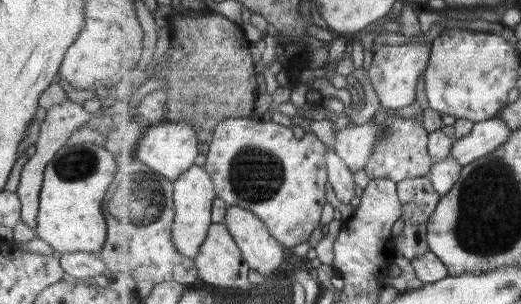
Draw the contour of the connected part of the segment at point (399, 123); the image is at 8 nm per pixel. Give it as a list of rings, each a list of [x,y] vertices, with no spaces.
[[[384,106],[378,110],[374,118],[381,125],[383,134],[381,134],[381,140],[377,142],[371,162],[365,168],[367,174],[372,179],[387,178],[395,180],[397,183],[421,176],[430,176],[437,163],[431,156],[431,135],[429,135],[429,130],[423,126],[423,122],[419,122],[417,117],[395,116]]]

